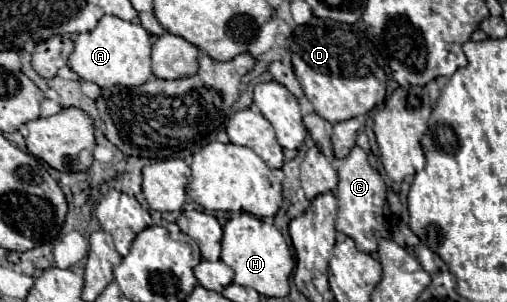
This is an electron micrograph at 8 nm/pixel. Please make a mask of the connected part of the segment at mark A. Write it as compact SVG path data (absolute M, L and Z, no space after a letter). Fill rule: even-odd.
M102 16L98 26L90 32L82 32L74 38L74 52L68 58L68 66L80 76L80 80L104 86L142 86L152 78L150 70L152 36L138 22L124 22L116 16Z

